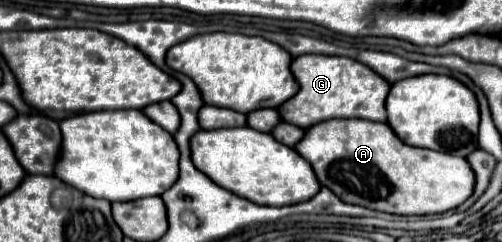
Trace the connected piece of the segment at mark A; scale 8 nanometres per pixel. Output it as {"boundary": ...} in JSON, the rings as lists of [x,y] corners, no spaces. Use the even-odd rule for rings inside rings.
{"boundary":[[[326,120],[304,130],[302,140],[294,150],[312,164],[320,186],[330,188],[340,200],[348,204],[366,206],[390,214],[440,214],[440,212],[410,212],[410,210],[452,210],[460,206],[474,190],[474,172],[464,158],[448,156],[446,152],[406,146],[390,126],[370,120]]]}

